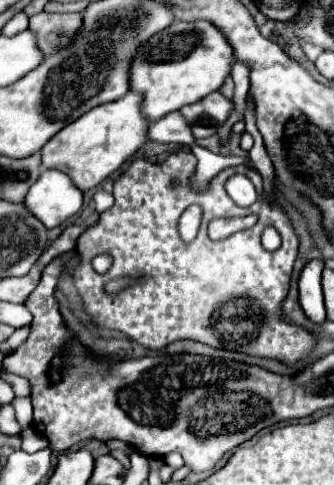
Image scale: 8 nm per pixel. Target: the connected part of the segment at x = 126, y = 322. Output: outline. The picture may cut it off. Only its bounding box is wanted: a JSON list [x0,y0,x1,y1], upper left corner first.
[74,150,316,373]

